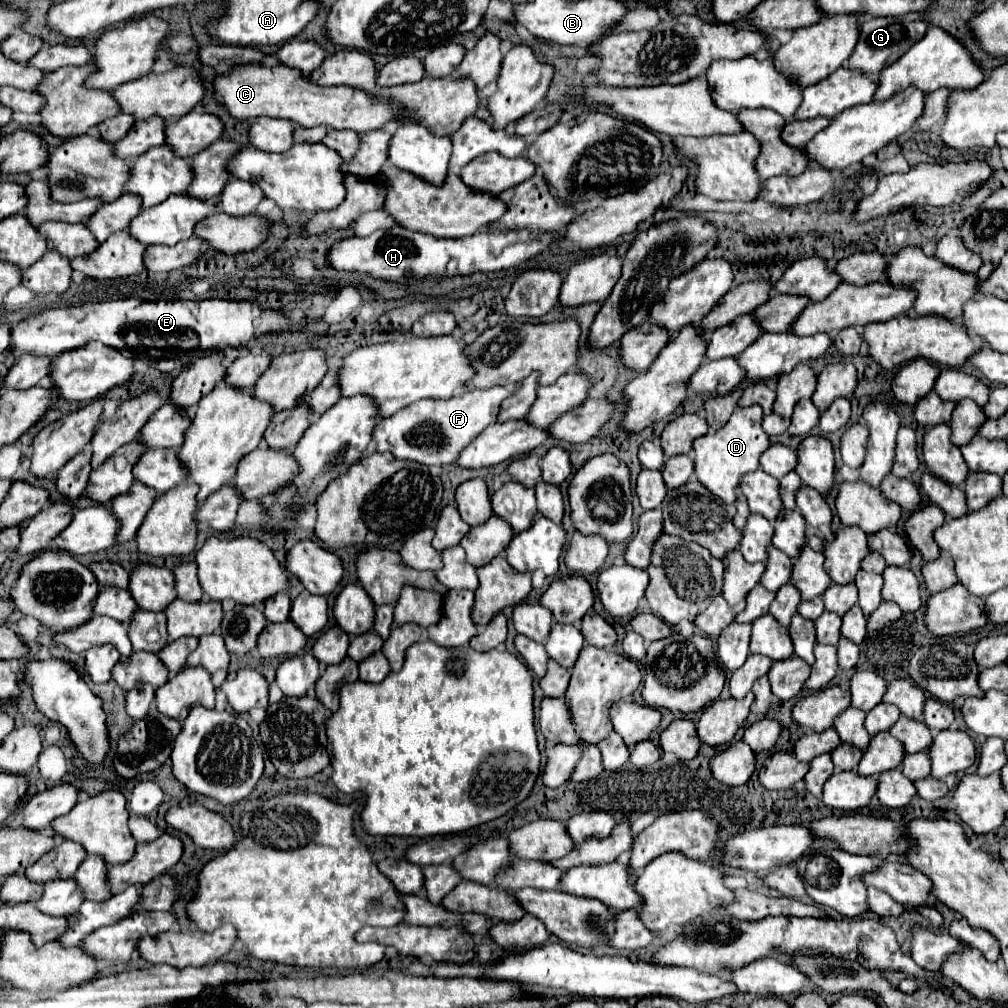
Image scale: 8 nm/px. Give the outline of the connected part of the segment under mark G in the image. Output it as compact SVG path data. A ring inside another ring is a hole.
M862 17L862 25L860 25L860 41L848 61L848 65L852 69L860 69L864 71L870 79L876 81L876 77L880 77L880 71L888 65L892 65L894 61L898 61L904 51L908 51L916 41L920 41L920 37L924 37L924 33L928 31L928 23L924 23L920 17Z

